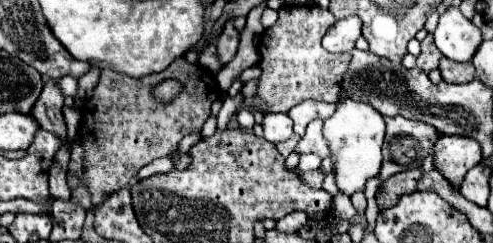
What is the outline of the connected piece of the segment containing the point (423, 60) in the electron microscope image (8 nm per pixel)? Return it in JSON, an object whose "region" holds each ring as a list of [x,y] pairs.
{"region":[[[429,33],[423,41],[421,41],[421,55],[417,57],[417,67],[421,67],[425,73],[433,71],[439,67],[439,61],[441,61],[443,53],[435,47],[433,43],[433,35]]]}

